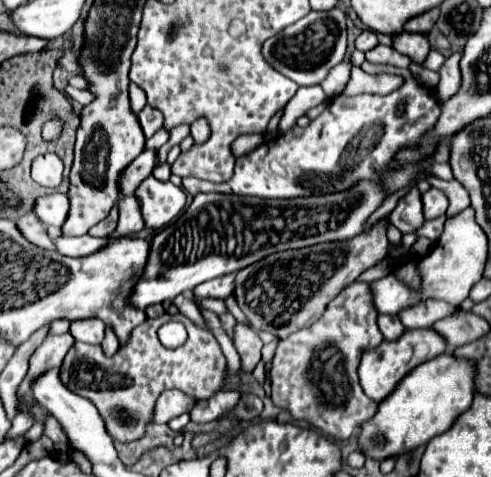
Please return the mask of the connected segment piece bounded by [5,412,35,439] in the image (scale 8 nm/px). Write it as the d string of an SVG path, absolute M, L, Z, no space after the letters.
M19 413L12 421L12 426L8 433L6 434L6 438L9 437L18 437L18 435L23 435L30 429L30 427L35 423L34 417L29 413Z

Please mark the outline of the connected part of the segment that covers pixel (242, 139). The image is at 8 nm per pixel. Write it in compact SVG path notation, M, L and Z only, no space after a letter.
M248 133L248 135L240 135L234 143L232 143L232 153L236 157L242 157L250 151L254 151L258 145L264 143L264 135L256 135L256 133Z

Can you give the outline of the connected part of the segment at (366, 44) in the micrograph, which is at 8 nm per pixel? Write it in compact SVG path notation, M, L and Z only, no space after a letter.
M364 29L364 31L358 35L358 39L356 39L356 49L358 49L358 51L368 51L368 49L372 49L372 47L376 47L376 45L378 45L378 37L376 37L376 33L370 31L370 29Z

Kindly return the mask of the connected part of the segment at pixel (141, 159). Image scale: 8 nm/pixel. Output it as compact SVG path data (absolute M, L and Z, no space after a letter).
M142 151L132 165L128 165L128 169L124 169L124 173L120 173L120 195L132 195L134 189L154 171L156 165L156 151Z

